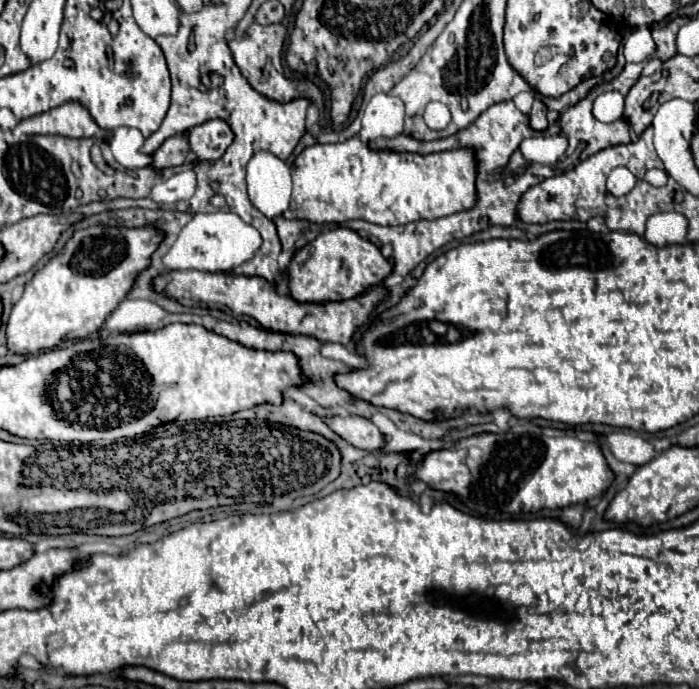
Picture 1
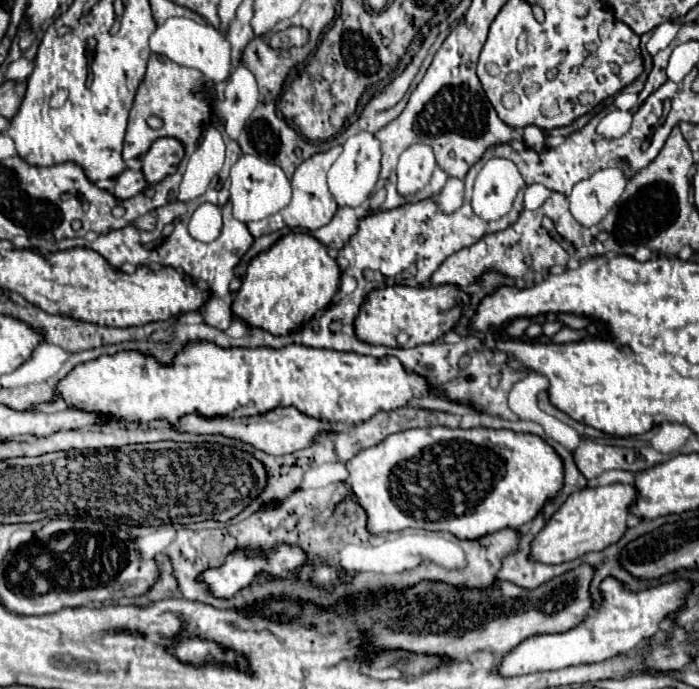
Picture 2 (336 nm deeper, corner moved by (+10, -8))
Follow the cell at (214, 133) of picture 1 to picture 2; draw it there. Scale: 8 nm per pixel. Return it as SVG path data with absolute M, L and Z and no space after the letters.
M159 138L141 156L141 172L149 184L161 182L173 174L183 158L183 144L175 138Z

